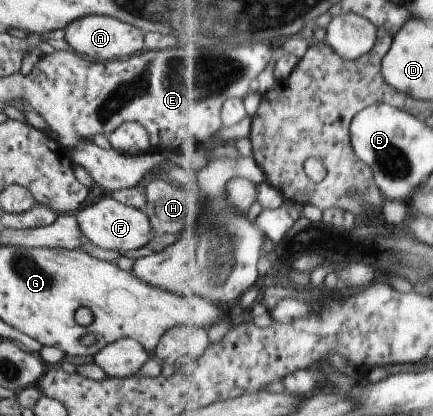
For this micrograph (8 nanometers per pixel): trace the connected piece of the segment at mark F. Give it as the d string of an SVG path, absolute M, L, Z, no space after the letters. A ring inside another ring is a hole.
M105 194L99 202L79 209L75 214L77 224L79 224L79 228L87 240L98 247L120 252L123 255L130 250L147 246L153 237L151 222L143 210L137 210L133 206L125 206L109 194Z

